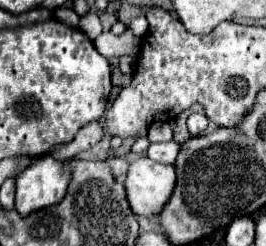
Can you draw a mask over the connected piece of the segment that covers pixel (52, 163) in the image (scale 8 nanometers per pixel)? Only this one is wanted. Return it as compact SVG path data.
M40 156L32 166L16 176L16 210L30 214L62 200L72 180L68 162L52 156Z

